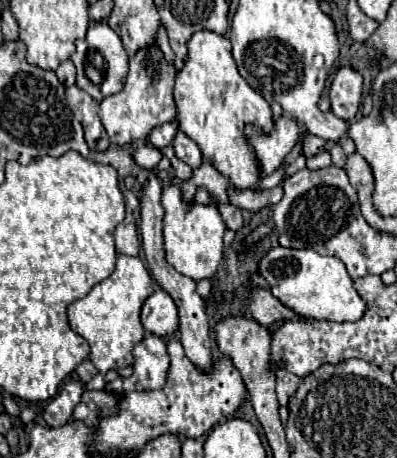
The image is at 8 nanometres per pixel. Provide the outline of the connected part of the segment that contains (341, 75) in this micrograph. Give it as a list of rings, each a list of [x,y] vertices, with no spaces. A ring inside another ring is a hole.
[[[349,66],[339,68],[329,88],[331,112],[345,122],[353,120],[361,104],[361,90],[363,90],[361,74]]]

